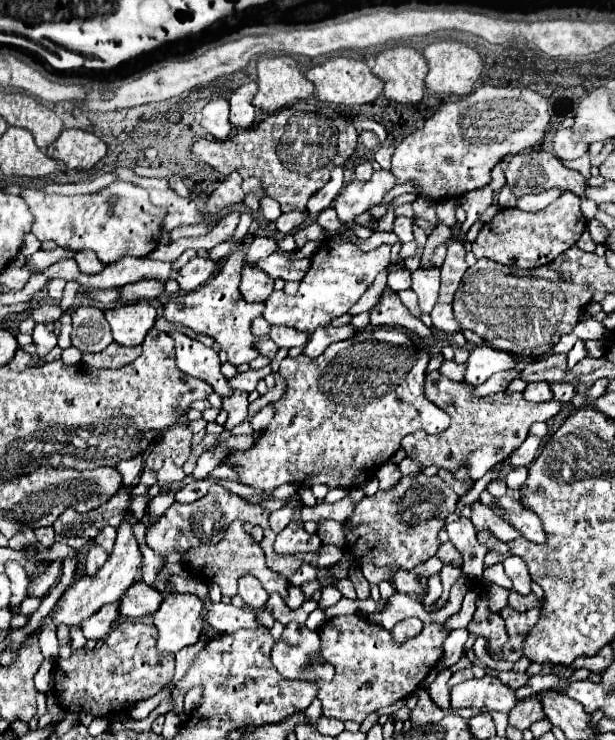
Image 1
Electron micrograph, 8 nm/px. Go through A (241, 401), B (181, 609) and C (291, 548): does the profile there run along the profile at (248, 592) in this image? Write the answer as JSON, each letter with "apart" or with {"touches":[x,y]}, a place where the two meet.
{"A":"apart","B":"apart","C":"apart"}

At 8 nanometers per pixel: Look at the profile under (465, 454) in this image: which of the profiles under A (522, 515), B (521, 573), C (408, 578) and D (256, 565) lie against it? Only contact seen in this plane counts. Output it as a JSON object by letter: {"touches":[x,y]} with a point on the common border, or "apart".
{"A":"apart","B":"apart","C":"apart","D":"apart"}

